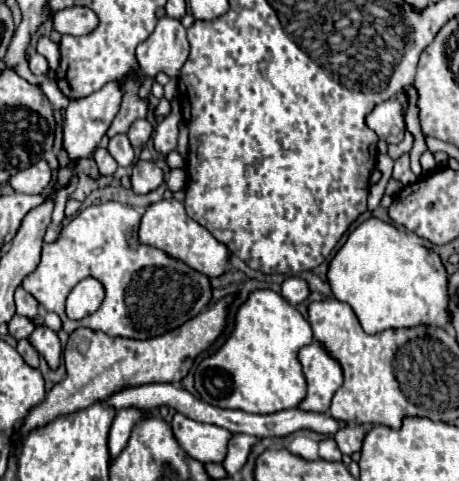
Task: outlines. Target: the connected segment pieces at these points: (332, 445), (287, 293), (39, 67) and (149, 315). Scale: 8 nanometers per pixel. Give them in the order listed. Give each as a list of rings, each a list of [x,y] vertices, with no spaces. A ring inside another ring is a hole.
[[[326,437],[324,441],[320,441],[318,447],[320,447],[320,457],[324,461],[342,461],[342,453],[332,437]]]
[[[288,277],[282,283],[282,297],[292,305],[298,305],[298,303],[306,301],[308,295],[310,295],[310,287],[302,277]]]
[[[40,53],[30,55],[30,71],[34,75],[44,75],[48,71],[48,61]]]
[[[108,201],[108,203],[86,207],[66,227],[62,227],[56,243],[44,245],[40,265],[36,267],[36,271],[32,271],[30,275],[24,277],[22,287],[46,311],[54,311],[56,315],[60,315],[66,333],[72,333],[78,327],[88,327],[94,331],[104,331],[106,335],[120,335],[120,337],[130,337],[130,339],[150,339],[150,337],[164,335],[164,333],[184,325],[186,321],[190,321],[192,317],[202,313],[208,307],[208,303],[212,301],[210,279],[206,275],[194,271],[186,263],[170,257],[166,251],[140,243],[138,241],[140,219],[142,219],[142,213],[138,209],[134,209],[132,205],[118,203],[118,201]],[[98,273],[104,275],[104,305],[100,305],[100,309],[94,311],[92,315],[88,315],[86,319],[80,319],[80,321],[68,319],[64,313],[64,301],[66,301],[68,293],[72,291],[72,287],[78,281],[82,281],[90,275],[98,275]],[[132,279],[134,279],[134,315],[128,313],[128,305],[126,305],[126,287],[132,285]]]

